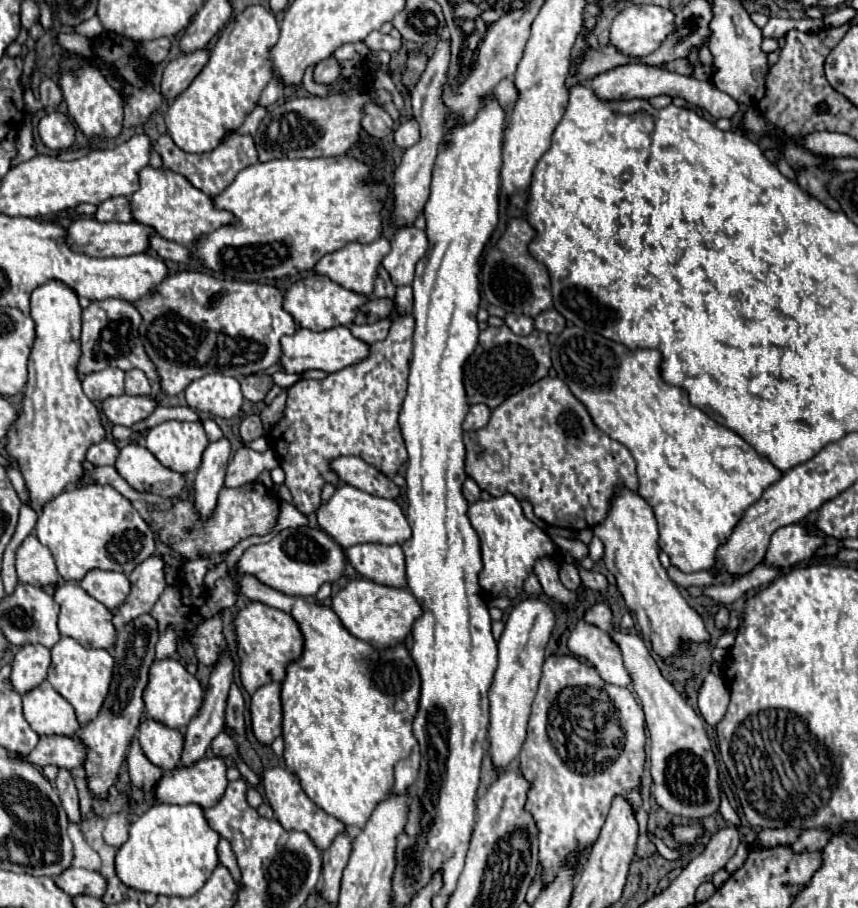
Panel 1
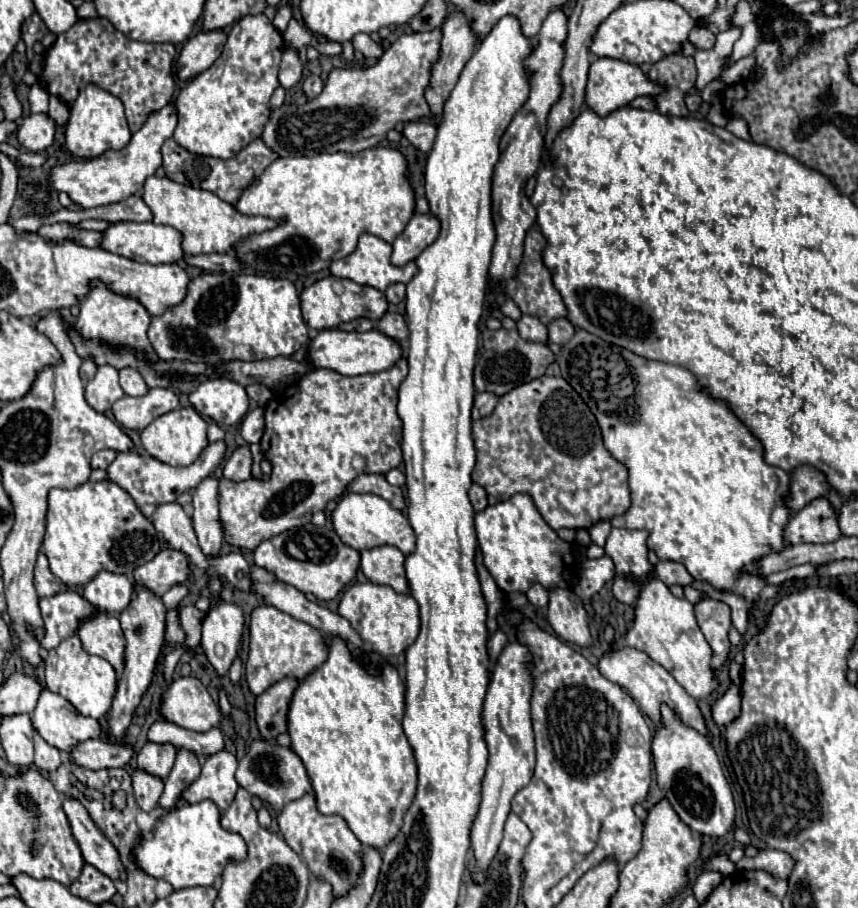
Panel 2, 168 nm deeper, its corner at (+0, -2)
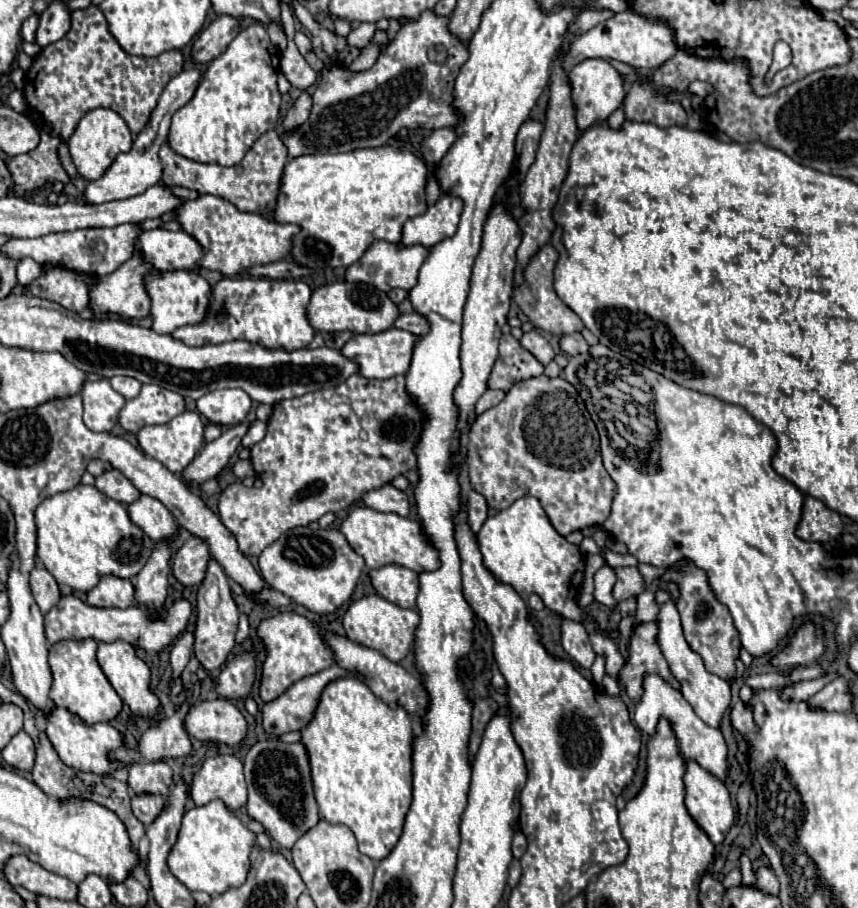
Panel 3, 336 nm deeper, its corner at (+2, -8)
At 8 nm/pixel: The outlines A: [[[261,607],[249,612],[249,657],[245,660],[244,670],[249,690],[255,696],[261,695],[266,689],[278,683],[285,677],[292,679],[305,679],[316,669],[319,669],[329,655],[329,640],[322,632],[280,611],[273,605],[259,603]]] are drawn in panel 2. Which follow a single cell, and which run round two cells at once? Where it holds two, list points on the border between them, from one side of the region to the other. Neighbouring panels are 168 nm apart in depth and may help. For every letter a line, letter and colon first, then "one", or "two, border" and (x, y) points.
A: one

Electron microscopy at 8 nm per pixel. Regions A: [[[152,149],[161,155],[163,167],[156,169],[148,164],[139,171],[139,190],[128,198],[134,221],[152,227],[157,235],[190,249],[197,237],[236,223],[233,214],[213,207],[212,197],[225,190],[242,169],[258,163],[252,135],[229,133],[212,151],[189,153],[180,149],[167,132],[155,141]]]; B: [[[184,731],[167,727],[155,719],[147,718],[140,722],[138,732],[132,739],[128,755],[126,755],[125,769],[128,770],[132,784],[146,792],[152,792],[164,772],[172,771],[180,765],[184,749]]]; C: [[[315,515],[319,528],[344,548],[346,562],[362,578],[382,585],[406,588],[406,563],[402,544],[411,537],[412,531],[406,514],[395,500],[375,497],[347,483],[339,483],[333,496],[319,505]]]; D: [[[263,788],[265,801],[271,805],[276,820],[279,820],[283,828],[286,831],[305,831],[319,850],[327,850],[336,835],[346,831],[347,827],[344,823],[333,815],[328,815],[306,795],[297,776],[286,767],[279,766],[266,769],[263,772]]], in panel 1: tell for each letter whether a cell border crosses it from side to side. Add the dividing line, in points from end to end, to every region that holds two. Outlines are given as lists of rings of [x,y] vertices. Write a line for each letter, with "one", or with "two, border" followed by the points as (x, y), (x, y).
A: two, border (163, 167), (182, 174), (194, 186), (211, 198)
B: two, border (135, 737), (138, 739), (142, 752), (163, 772)
C: two, border (401, 545), (397, 543), (364, 542), (351, 544), (344, 548)
D: one

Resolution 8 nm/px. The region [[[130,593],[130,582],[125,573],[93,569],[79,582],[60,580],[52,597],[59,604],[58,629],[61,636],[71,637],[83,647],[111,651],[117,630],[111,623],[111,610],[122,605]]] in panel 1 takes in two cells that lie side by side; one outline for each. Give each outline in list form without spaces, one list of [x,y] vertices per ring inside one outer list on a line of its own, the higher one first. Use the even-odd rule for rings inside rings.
[[[93,569],[78,584],[109,610],[122,605],[130,593],[128,575],[115,571]]]
[[[60,580],[55,586],[53,600],[59,604],[58,629],[61,636],[71,637],[83,647],[111,651],[117,630],[111,623],[111,610],[83,591],[78,582]]]

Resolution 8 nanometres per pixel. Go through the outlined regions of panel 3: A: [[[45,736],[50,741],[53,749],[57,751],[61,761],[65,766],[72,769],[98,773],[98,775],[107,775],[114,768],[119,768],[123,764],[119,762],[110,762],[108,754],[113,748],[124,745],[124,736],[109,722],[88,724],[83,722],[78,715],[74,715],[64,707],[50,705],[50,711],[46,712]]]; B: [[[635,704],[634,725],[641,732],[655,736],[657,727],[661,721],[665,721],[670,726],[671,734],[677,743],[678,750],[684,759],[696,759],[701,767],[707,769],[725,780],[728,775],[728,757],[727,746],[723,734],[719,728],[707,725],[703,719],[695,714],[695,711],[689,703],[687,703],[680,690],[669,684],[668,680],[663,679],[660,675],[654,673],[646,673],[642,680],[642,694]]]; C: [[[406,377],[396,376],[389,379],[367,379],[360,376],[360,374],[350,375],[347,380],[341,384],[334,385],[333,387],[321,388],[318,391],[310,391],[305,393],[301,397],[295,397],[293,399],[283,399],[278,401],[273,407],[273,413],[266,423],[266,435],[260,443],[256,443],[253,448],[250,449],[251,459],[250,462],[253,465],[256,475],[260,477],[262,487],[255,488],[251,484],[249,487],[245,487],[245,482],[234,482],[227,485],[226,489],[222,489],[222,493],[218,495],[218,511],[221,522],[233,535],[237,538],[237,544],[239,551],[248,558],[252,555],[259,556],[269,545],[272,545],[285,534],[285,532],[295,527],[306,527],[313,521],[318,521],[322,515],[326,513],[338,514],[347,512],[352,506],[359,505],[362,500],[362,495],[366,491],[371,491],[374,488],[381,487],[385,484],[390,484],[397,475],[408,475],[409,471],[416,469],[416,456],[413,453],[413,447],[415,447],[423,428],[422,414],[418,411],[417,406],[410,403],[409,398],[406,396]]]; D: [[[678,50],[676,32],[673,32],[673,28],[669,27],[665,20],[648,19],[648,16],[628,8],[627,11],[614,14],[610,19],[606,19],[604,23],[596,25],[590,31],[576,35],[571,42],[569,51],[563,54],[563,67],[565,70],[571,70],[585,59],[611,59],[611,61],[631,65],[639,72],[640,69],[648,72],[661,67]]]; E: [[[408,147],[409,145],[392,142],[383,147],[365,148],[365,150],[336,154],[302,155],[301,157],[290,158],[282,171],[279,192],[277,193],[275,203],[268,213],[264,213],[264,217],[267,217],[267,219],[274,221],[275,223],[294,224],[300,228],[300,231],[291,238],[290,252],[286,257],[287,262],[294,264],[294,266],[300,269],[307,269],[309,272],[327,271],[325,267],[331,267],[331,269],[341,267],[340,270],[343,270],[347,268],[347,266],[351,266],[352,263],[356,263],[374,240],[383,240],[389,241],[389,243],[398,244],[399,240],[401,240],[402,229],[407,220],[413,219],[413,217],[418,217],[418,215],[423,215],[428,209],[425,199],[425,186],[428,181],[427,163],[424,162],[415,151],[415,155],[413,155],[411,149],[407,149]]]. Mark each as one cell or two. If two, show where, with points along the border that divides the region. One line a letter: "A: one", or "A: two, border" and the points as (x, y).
A: one
B: one
C: one
D: one
E: one

